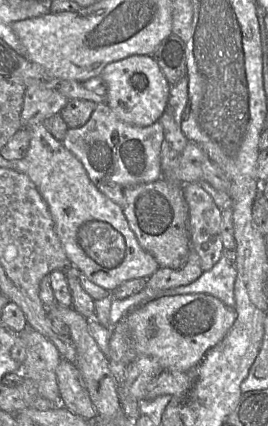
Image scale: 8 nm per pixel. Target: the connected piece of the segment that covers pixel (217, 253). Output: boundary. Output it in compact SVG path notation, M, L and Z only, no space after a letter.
M199 183L182 185L189 208L190 245L199 255L202 271L208 271L219 261L224 250L220 233L221 210Z

